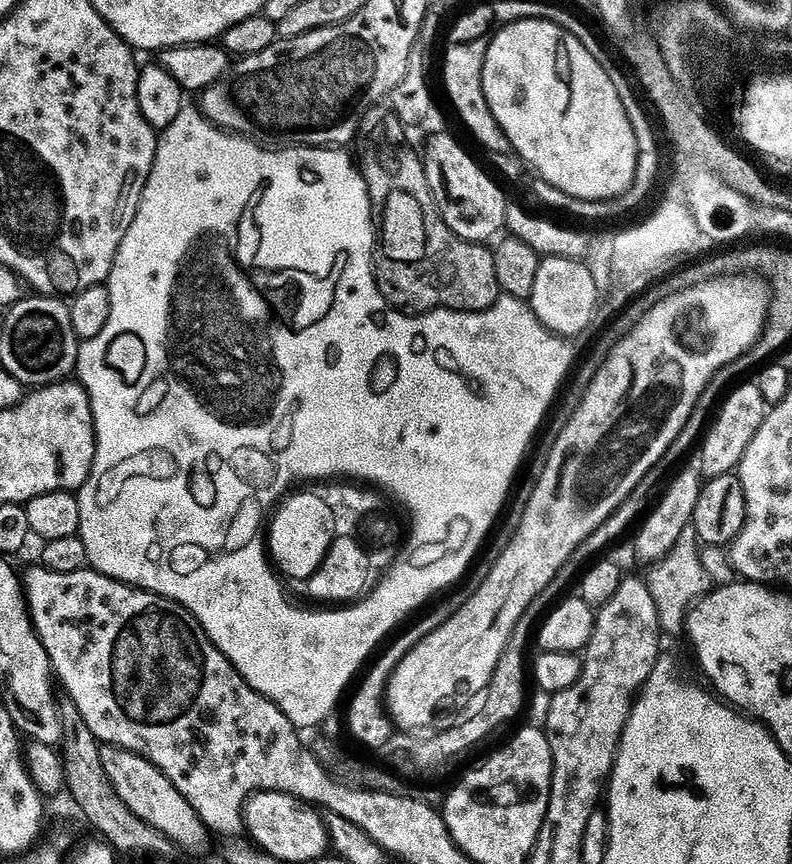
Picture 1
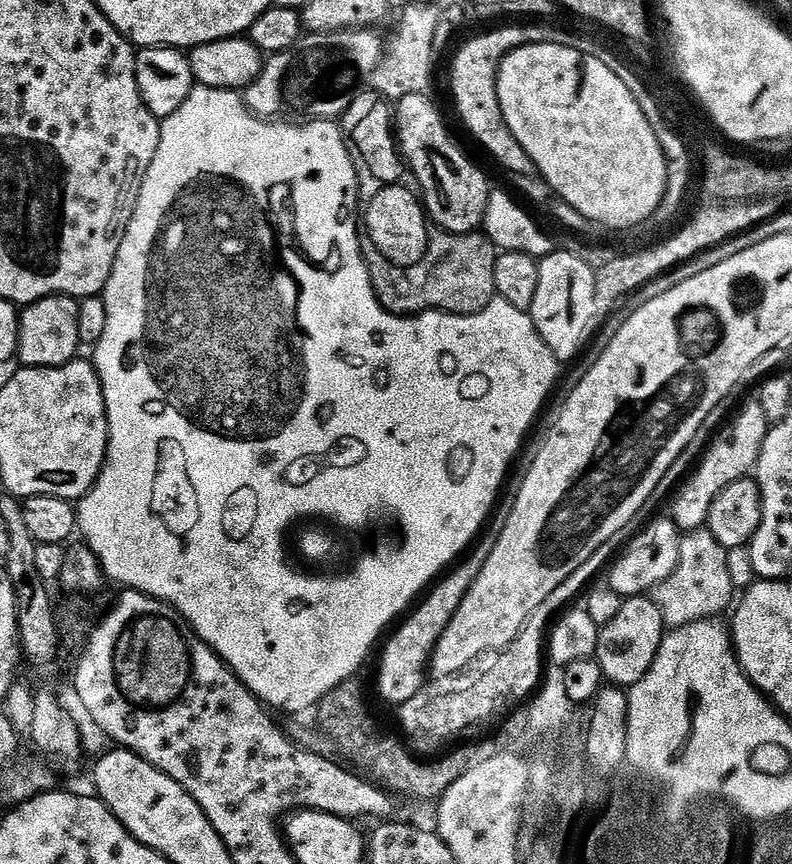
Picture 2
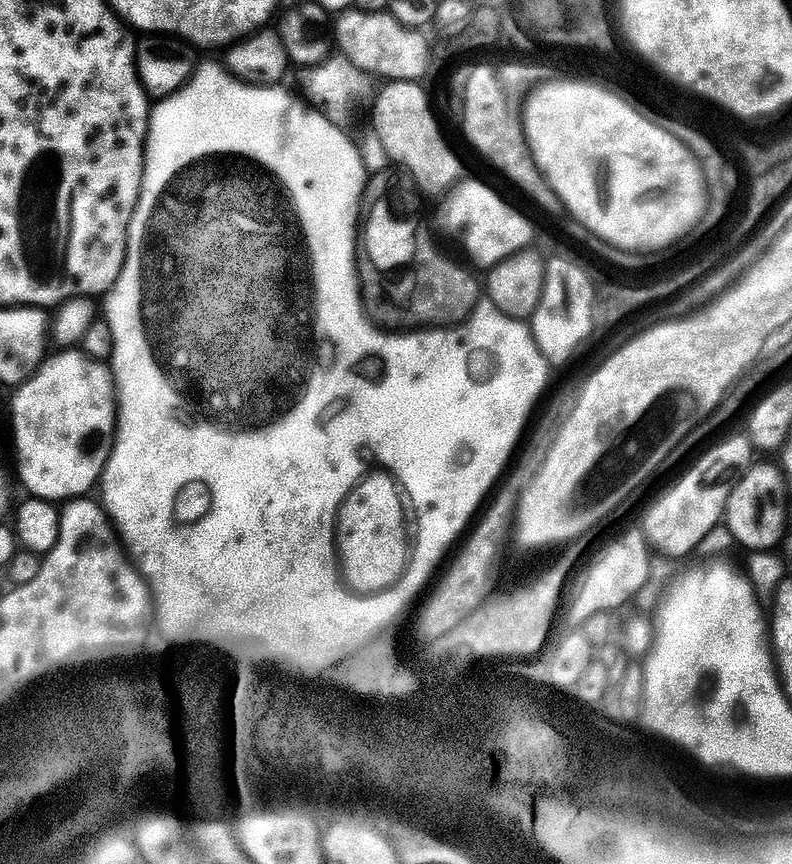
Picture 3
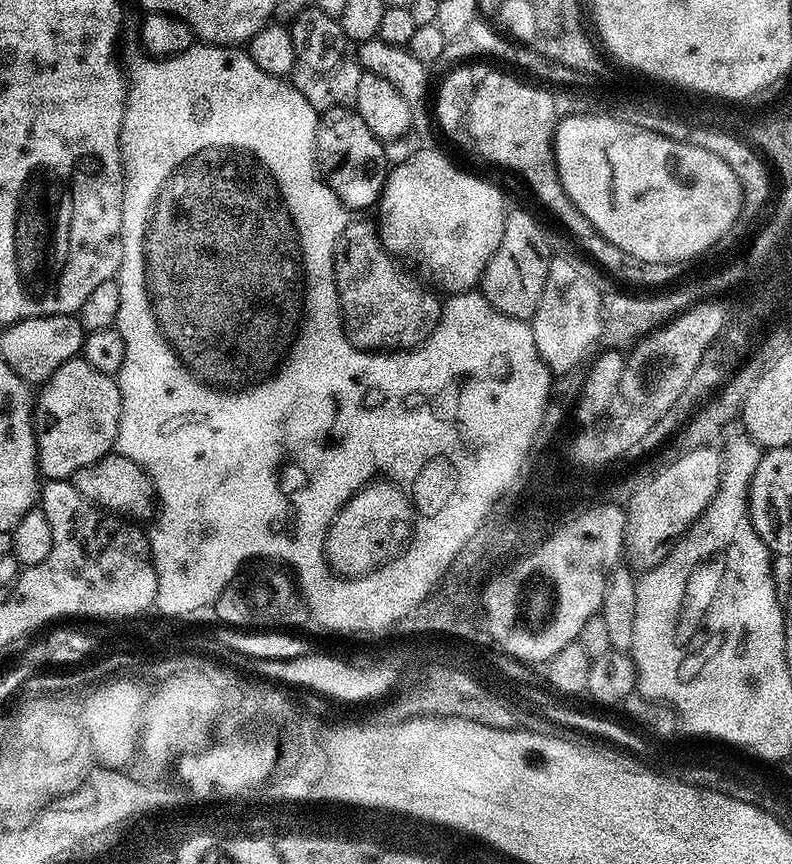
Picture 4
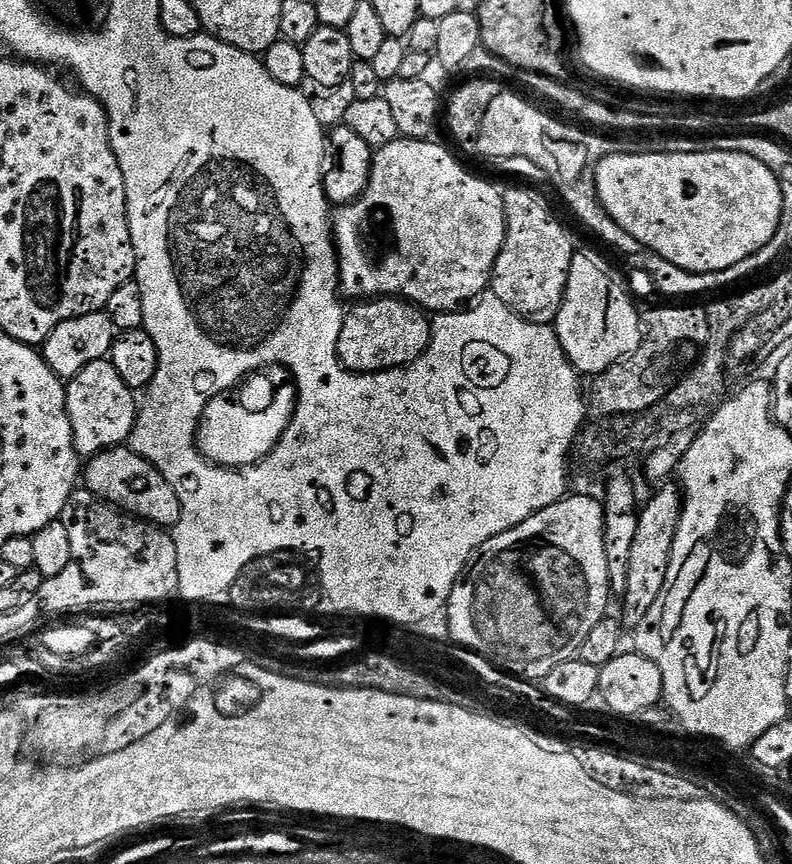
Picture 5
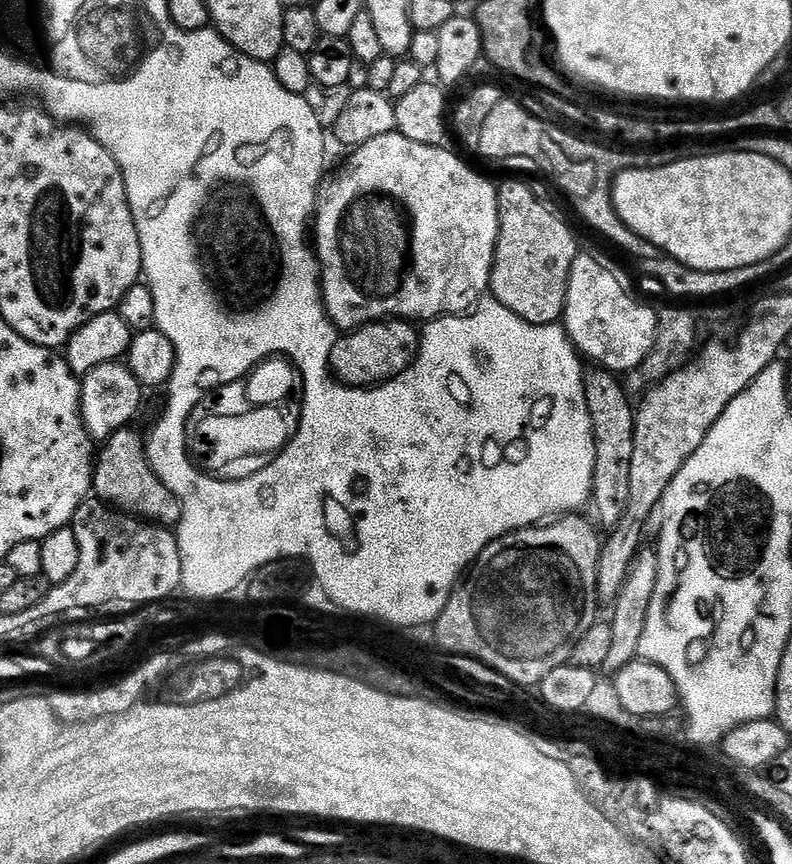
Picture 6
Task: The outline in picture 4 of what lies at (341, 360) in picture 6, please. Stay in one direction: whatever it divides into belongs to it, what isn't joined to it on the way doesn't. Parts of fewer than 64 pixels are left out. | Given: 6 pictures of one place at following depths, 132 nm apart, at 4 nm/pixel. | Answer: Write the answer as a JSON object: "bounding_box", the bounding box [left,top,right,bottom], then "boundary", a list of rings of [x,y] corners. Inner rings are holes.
{"bounding_box":[336,224,445,352],"boundary":[[[360,224],[354,232],[355,228],[336,261],[336,285],[340,287],[342,319],[348,335],[356,347],[370,352],[416,350],[445,323],[441,297],[423,279],[415,280],[406,269],[399,268],[375,231],[368,232],[367,226]]]}

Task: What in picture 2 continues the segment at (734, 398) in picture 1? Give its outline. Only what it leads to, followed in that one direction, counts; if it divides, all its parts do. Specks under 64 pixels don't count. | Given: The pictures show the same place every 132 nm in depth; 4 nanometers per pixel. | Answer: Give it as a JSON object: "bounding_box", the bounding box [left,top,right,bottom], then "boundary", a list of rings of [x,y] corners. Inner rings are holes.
{"bounding_box":[670,398,769,533],"boundary":[[[752,398],[752,401],[725,428],[723,425],[715,433],[702,459],[695,465],[694,471],[683,481],[679,489],[680,497],[677,498],[676,505],[670,512],[670,518],[676,523],[677,528],[690,533],[707,525],[710,506],[714,506],[714,498],[718,498],[718,494],[723,488],[730,486],[730,482],[745,479],[755,469],[764,440],[768,436],[769,427],[766,414],[762,414],[759,399]]]}

